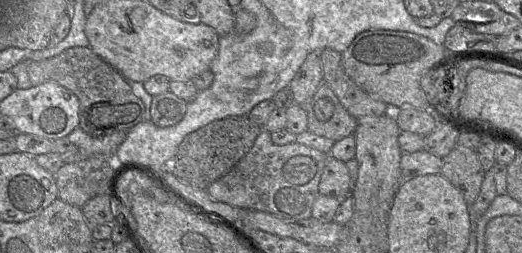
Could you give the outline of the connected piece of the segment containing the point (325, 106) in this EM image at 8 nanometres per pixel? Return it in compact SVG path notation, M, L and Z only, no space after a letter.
M325 82L302 104L302 108L307 113L307 131L334 142L353 135L359 123Z

